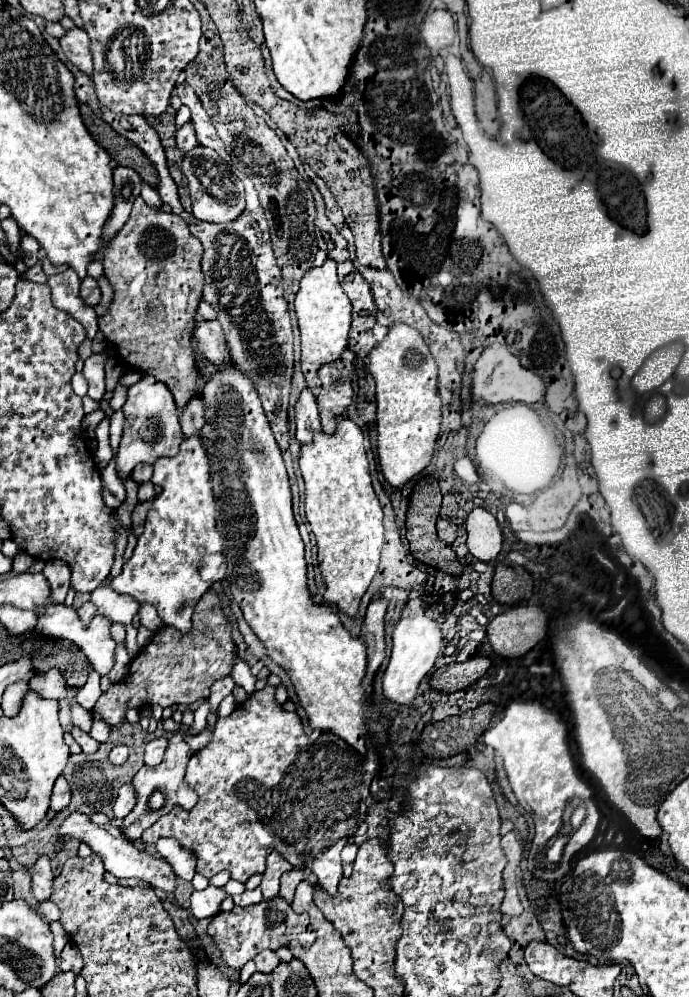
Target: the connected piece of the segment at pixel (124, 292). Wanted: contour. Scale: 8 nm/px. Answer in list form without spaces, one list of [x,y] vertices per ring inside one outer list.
[[[142,197],[134,201],[128,223],[104,249],[104,273],[114,285],[114,301],[110,305],[110,311],[100,317],[100,331],[106,335],[108,341],[116,345],[118,357],[124,367],[142,375],[154,375],[158,381],[162,381],[172,391],[176,407],[180,411],[190,399],[200,397],[202,391],[192,347],[192,331],[196,325],[194,317],[204,289],[204,275],[200,269],[202,253],[202,243],[190,233],[182,217],[152,209],[144,203]]]

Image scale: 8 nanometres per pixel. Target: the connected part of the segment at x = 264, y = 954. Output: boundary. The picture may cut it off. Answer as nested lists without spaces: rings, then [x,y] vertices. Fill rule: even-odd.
[[[264,949],[264,951],[260,951],[260,953],[254,957],[254,963],[256,963],[256,969],[258,969],[260,973],[272,973],[272,971],[278,967],[280,959],[276,957],[274,951]]]

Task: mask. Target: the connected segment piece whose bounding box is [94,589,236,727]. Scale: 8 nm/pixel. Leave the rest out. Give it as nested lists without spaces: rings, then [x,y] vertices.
[[[212,589],[202,595],[202,601],[198,601],[192,623],[194,627],[186,635],[174,627],[156,631],[150,645],[142,647],[142,651],[130,663],[128,677],[102,693],[94,711],[98,711],[110,727],[118,727],[122,723],[128,707],[144,709],[156,703],[170,707],[176,703],[190,705],[198,699],[208,699],[212,683],[224,675],[230,675],[236,659],[232,625],[222,611],[220,597]]]

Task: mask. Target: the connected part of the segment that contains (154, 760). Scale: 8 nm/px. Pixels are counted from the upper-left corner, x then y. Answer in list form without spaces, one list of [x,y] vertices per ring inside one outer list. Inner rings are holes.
[[[158,737],[158,739],[152,739],[148,745],[146,745],[146,753],[144,753],[144,763],[154,767],[162,761],[164,757],[164,751],[166,751],[166,745],[168,745],[168,737]]]

